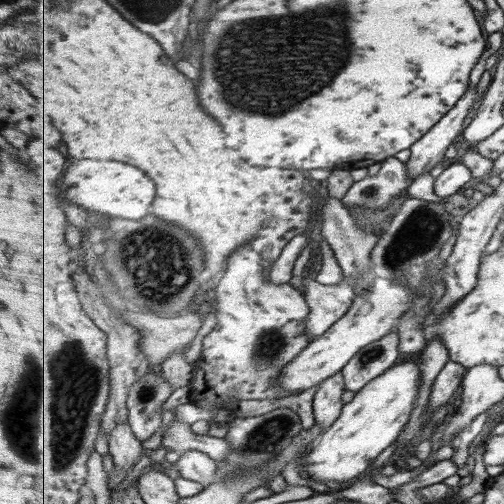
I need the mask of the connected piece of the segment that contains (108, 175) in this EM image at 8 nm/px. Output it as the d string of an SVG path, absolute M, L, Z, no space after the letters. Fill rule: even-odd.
M77 160L67 168L61 182L63 195L68 204L85 206L95 212L127 220L141 220L151 214L157 186L155 182L139 168L123 162L103 162L103 160Z

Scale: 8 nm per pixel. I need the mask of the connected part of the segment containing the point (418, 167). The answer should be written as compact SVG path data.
M476 86L469 88L456 107L414 144L410 158L406 162L411 180L417 180L425 172L431 172L439 162L444 161L455 136L462 134L466 128L465 120L471 112L475 94Z

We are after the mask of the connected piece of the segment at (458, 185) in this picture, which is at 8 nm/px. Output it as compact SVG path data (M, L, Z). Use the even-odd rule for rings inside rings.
M454 161L435 179L433 189L444 201L453 203L469 180L473 180L471 169L465 163Z

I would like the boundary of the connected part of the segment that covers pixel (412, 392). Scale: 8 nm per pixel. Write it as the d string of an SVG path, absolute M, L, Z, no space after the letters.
M421 360L417 364L414 361L405 361L395 364L393 368L389 368L385 374L381 374L372 382L369 382L361 392L355 394L354 398L345 404L343 412L335 424L330 426L325 433L321 435L321 439L317 444L313 445L313 449L309 451L305 461L304 468L309 472L309 479L312 481L323 480L323 482L338 482L341 485L351 484L355 478L359 478L361 474L366 474L371 468L371 464L375 459L393 445L401 435L401 431L405 430L405 425L413 415L413 409L417 408L417 397L419 397Z

